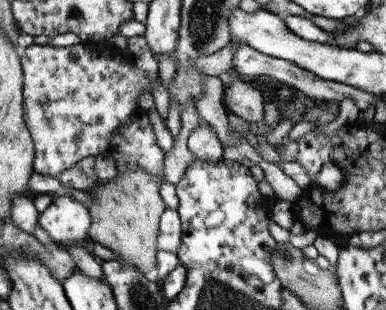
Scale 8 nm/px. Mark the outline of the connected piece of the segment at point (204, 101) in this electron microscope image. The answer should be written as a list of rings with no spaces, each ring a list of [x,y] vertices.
[[[203,75],[203,86],[205,86],[205,91],[197,100],[199,115],[216,131],[221,145],[226,148],[230,138],[228,134],[230,126],[221,105],[225,86],[221,78],[213,75]]]

